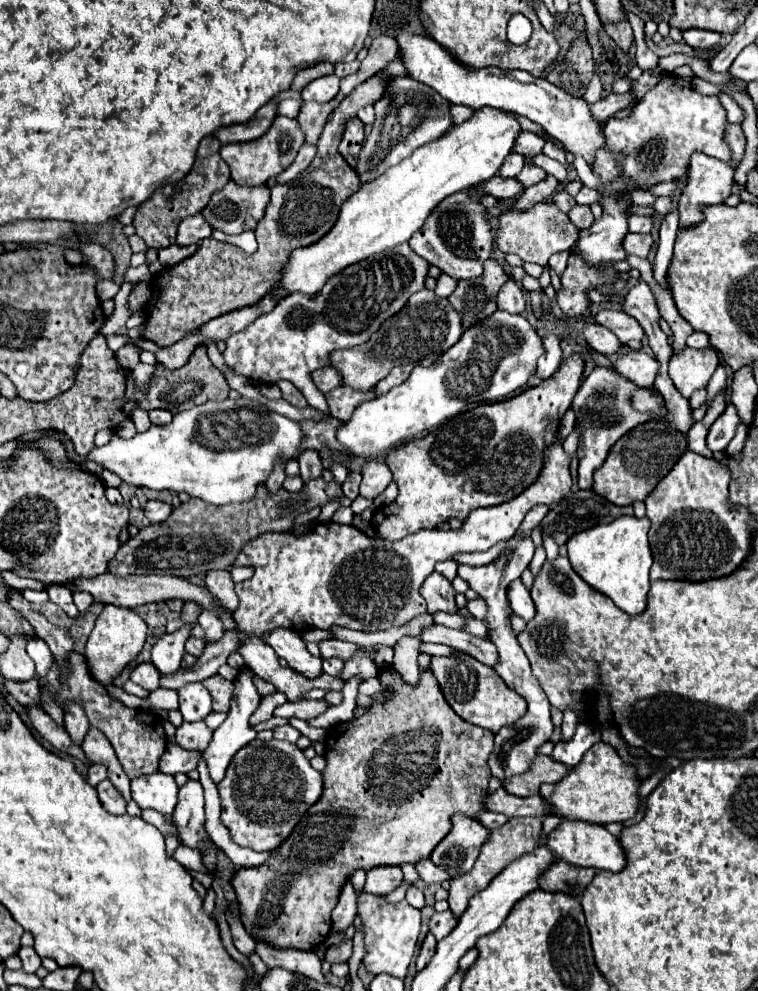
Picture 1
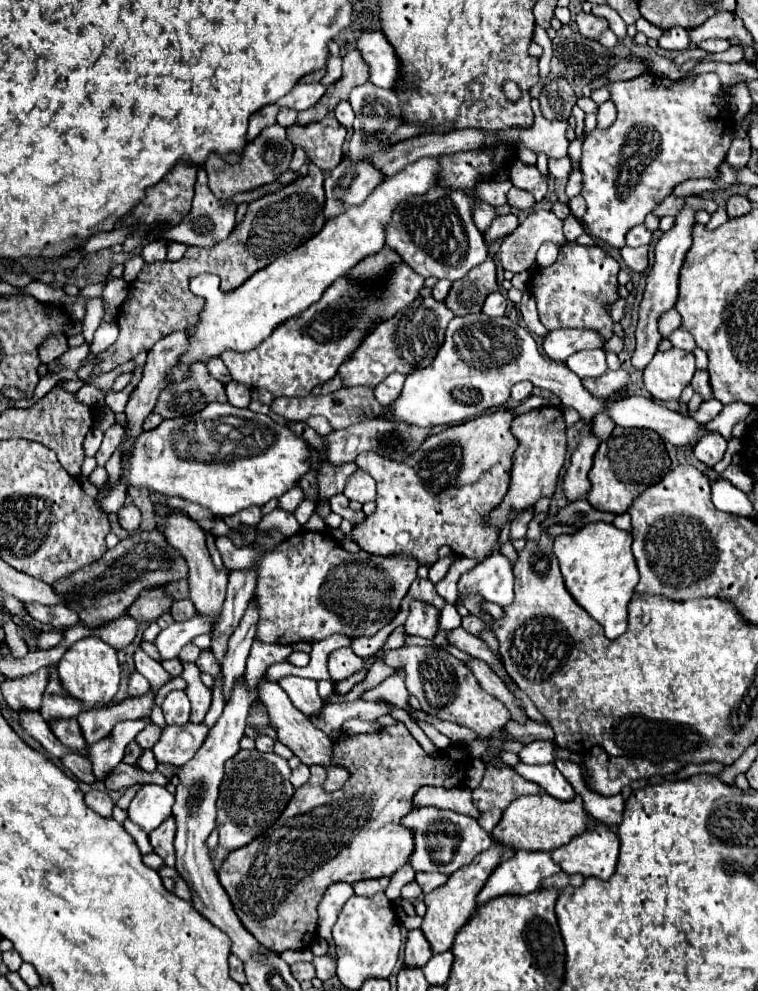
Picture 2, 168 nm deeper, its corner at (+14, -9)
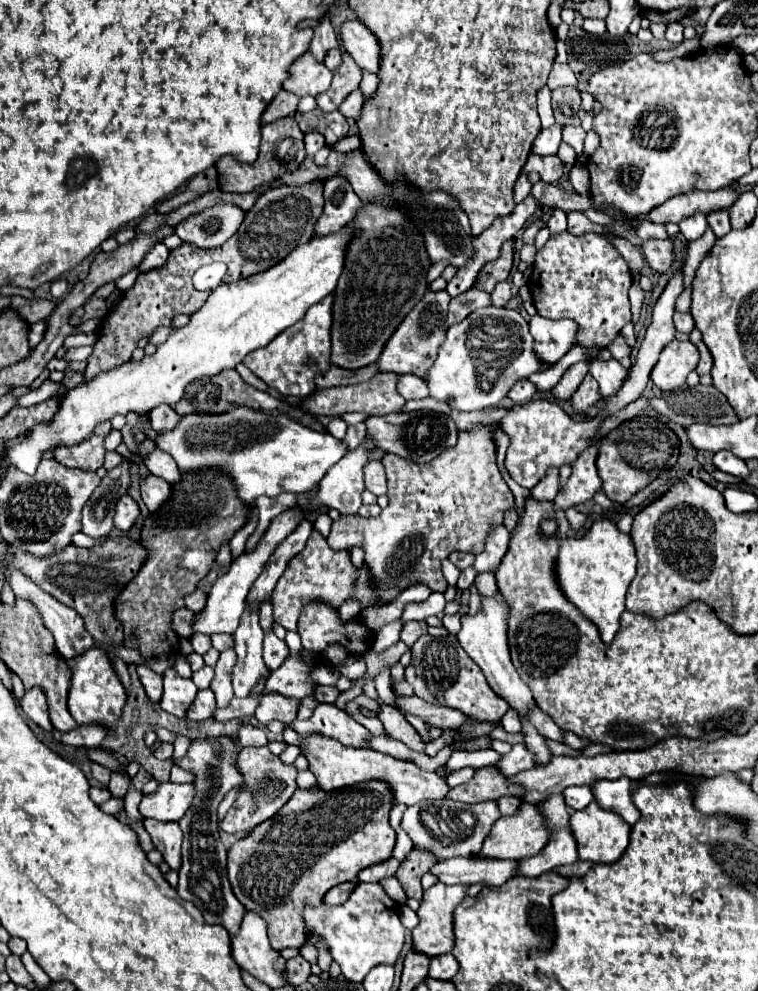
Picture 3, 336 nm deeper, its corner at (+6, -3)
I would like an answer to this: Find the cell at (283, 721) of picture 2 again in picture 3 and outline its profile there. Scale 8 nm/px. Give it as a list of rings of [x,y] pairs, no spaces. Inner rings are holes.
[[[310,735],[304,739],[304,755],[310,763],[310,771],[314,773],[318,787],[322,791],[332,791],[332,789],[342,789],[350,785],[358,785],[364,781],[384,781],[388,783],[390,791],[394,791],[394,803],[404,803],[404,805],[414,805],[424,799],[444,799],[450,787],[446,785],[446,779],[442,779],[436,773],[428,773],[418,769],[414,763],[398,761],[390,755],[378,753],[374,749],[354,749],[354,747],[342,747],[338,741],[322,737],[322,735]]]

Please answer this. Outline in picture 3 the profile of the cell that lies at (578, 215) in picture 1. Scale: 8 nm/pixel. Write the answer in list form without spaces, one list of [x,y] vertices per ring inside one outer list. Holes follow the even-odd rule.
[[[568,213],[568,233],[574,233],[574,235],[584,235],[584,233],[604,233],[604,235],[614,235],[608,227],[602,227],[602,225],[596,225],[592,223],[584,213]]]

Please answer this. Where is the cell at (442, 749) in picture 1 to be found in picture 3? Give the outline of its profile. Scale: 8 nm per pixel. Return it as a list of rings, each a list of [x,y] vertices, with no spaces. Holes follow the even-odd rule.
[[[360,783],[346,789],[322,791],[318,787],[296,791],[292,799],[266,823],[254,827],[250,835],[236,841],[228,849],[228,879],[232,893],[246,907],[256,911],[268,923],[268,937],[276,951],[284,947],[300,949],[304,935],[304,905],[320,905],[324,895],[344,881],[352,881],[358,871],[392,857],[396,833],[388,825],[388,811],[392,807],[392,793],[386,783]]]

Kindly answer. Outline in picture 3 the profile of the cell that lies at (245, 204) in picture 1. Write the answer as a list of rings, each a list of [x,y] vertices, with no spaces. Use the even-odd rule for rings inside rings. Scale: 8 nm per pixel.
[[[232,203],[214,205],[198,215],[190,215],[176,227],[176,235],[184,243],[192,243],[200,249],[210,249],[222,245],[230,239],[244,219],[244,211]]]

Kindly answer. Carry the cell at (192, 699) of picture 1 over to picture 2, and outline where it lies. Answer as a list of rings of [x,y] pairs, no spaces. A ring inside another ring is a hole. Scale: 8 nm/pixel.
[[[170,691],[162,703],[166,725],[186,725],[190,717],[190,701],[184,691]]]

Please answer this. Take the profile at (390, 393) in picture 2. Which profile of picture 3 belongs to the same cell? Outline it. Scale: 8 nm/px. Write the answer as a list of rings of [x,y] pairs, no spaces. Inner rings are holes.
[[[402,375],[398,381],[398,393],[404,399],[426,399],[426,397],[430,397],[426,381],[418,379],[416,375]]]

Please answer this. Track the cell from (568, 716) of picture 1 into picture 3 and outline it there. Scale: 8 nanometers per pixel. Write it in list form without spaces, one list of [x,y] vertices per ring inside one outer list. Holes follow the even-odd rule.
[[[522,743],[514,745],[510,753],[502,755],[502,757],[498,759],[498,763],[494,763],[494,767],[496,767],[500,773],[506,773],[506,777],[512,777],[512,775],[516,775],[516,773],[520,773],[520,771],[530,769],[530,767],[532,767],[532,753],[526,751],[524,747],[526,747],[526,745],[522,745]]]

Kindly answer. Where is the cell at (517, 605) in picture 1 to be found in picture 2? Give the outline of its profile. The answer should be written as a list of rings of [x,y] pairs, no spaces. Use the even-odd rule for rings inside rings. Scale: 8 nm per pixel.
[[[502,553],[484,559],[478,567],[460,577],[458,591],[476,591],[490,603],[500,607],[510,605],[510,601],[514,601],[514,575],[510,561]]]

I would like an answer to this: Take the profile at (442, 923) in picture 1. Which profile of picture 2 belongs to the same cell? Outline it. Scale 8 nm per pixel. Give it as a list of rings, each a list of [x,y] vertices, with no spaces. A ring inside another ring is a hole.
[[[412,929],[408,933],[406,941],[406,955],[404,955],[404,965],[406,967],[424,967],[434,951],[430,949],[430,943],[426,943],[426,937],[420,929]]]

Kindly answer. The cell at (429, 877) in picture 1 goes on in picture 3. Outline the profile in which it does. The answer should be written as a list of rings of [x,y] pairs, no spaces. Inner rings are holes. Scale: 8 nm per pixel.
[[[446,859],[436,863],[430,873],[434,873],[446,885],[474,885],[484,883],[492,887],[504,885],[510,877],[516,875],[516,861],[500,861],[500,859]]]

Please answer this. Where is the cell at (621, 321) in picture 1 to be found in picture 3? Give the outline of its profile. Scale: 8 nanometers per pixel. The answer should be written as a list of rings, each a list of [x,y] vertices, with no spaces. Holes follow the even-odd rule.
[[[534,315],[528,321],[528,327],[534,337],[534,353],[538,355],[538,359],[550,365],[554,365],[562,355],[568,353],[578,331],[578,325],[570,319],[552,321],[540,315]]]

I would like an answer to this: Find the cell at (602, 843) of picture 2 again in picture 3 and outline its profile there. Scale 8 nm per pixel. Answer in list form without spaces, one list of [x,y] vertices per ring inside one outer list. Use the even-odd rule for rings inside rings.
[[[592,801],[586,809],[574,811],[570,817],[570,825],[574,831],[574,837],[578,841],[578,855],[582,861],[592,861],[592,863],[614,863],[628,847],[630,839],[630,825],[616,815],[614,811],[602,809],[596,801]]]

